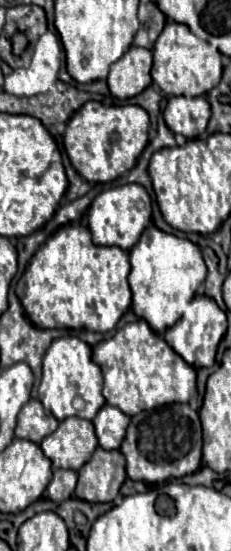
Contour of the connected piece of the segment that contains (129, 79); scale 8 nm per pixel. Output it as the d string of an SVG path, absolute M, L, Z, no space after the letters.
M132 46L110 68L108 74L110 92L120 100L128 100L140 94L146 86L152 84L150 68L152 68L152 52L146 48Z

